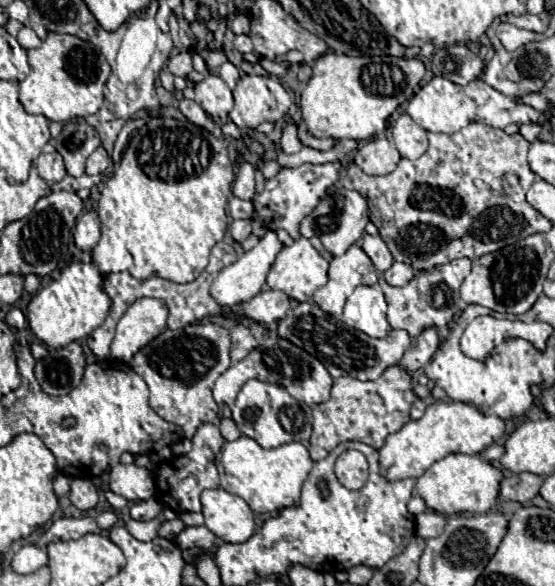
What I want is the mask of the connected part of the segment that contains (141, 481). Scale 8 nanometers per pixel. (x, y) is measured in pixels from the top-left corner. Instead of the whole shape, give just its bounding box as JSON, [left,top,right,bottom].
[110,465,154,501]

